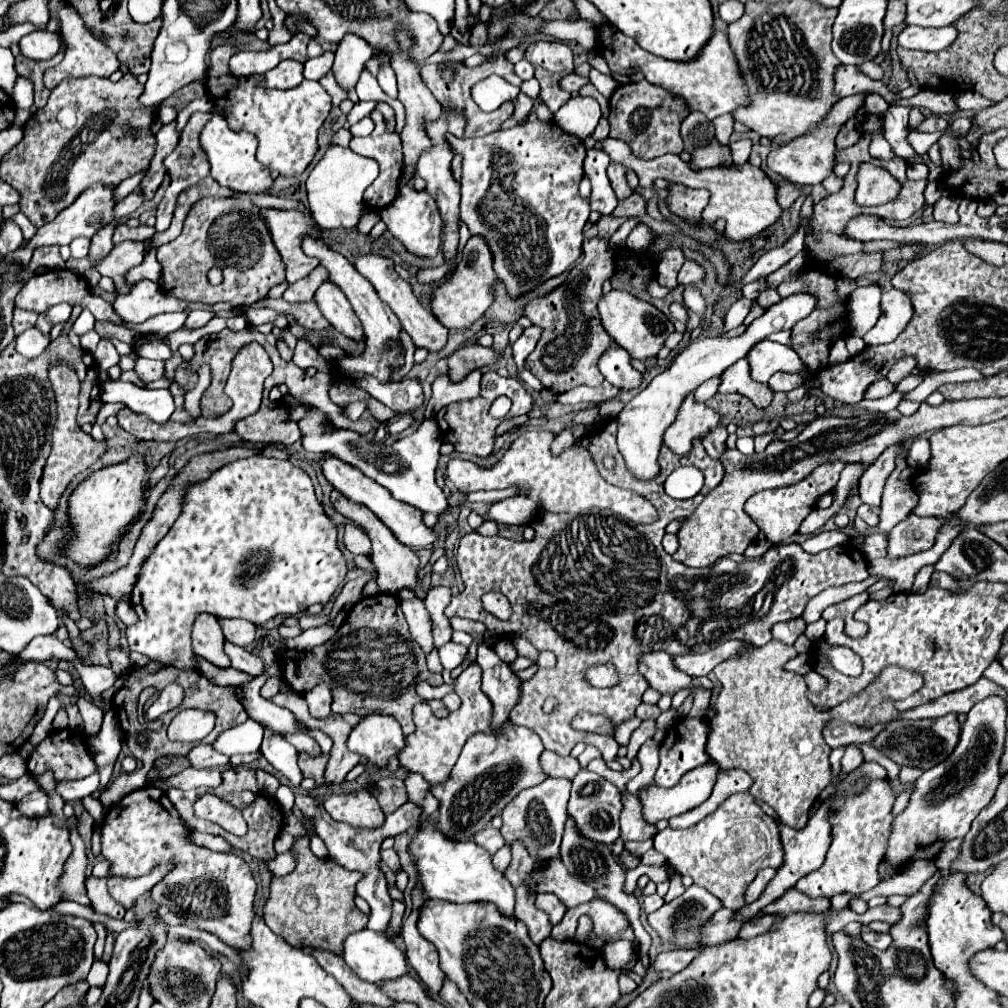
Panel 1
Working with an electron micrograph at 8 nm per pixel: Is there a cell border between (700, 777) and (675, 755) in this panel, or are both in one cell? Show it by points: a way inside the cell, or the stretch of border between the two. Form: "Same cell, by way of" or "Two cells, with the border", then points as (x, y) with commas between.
Two cells, with the border (654, 785), (660, 786), (660, 788), (673, 788), (687, 772), (708, 763)

